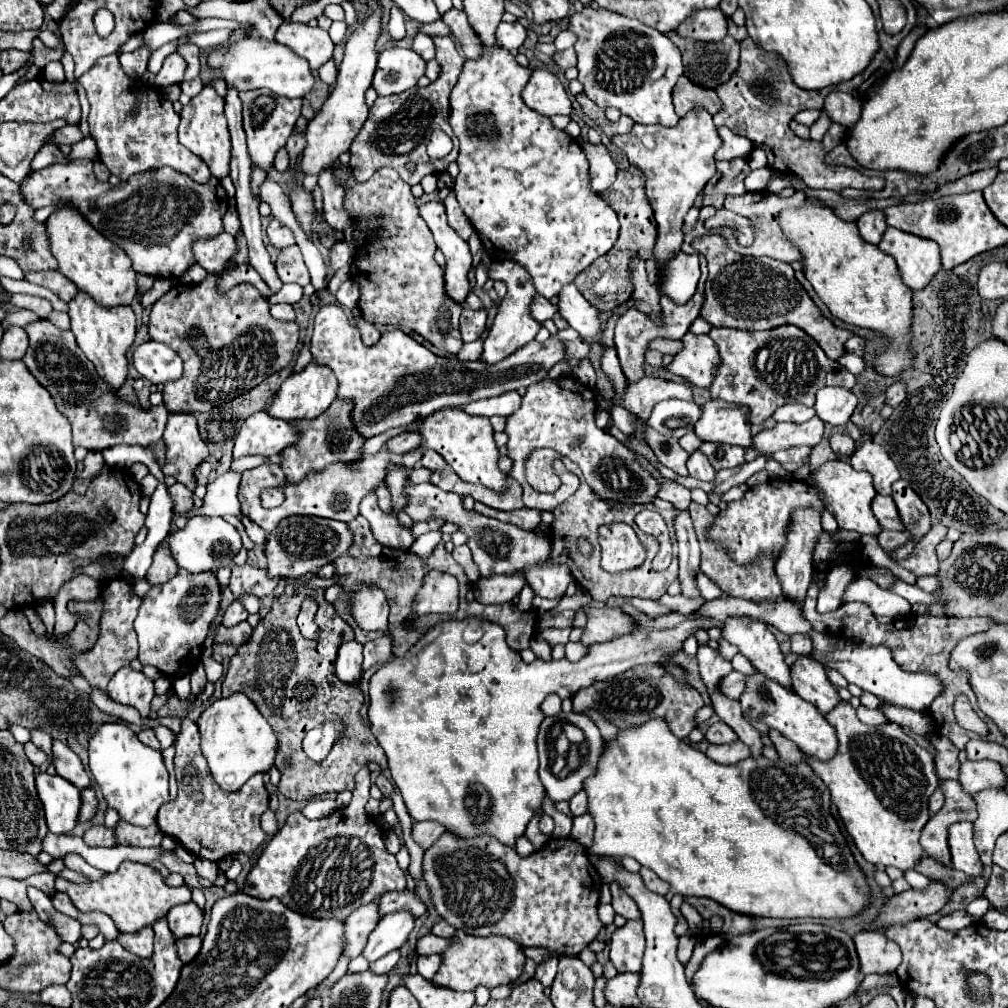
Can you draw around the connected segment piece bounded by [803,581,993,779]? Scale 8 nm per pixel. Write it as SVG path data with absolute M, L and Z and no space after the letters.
M813 581L809 591L807 591L807 601L803 605L803 617L813 625L813 631L825 633L825 635L835 635L835 637L851 637L851 639L859 639L865 645L885 645L891 649L895 663L903 669L903 671L927 671L933 675L939 675L941 683L943 683L943 695L937 695L929 707L929 713L939 729L939 733L931 733L929 741L935 745L935 749L939 751L939 755L935 757L935 765L937 765L937 775L941 779L955 779L959 773L959 763L957 763L957 753L959 749L963 749L967 745L967 741L973 737L969 731L965 731L963 727L959 727L955 713L953 713L953 703L959 695L965 695L971 703L971 707L975 709L975 713L979 713L975 695L971 691L971 685L967 681L965 671L951 671L947 665L949 659L949 651L951 647L955 647L955 643L959 641L959 637L967 637L973 635L977 631L985 631L993 625L993 619L989 617L969 617L969 619L957 619L957 617L933 617L933 615L909 615L905 619L897 619L893 623L881 625L877 623L873 611L869 609L869 605L865 603L849 603L843 605L839 611L831 611L831 613L817 613L815 609L815 599L817 599L817 583Z

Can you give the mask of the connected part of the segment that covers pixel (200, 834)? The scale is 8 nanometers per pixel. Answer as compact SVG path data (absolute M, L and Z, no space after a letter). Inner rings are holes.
M189 717L181 719L181 731L177 733L177 753L175 753L175 773L179 795L175 801L165 803L159 809L157 825L163 833L173 835L187 851L199 859L221 861L231 853L253 853L263 841L265 831L259 825L259 817L269 807L269 793L263 783L263 775L253 775L243 789L231 793L223 791L211 777L205 757L199 749L197 723Z

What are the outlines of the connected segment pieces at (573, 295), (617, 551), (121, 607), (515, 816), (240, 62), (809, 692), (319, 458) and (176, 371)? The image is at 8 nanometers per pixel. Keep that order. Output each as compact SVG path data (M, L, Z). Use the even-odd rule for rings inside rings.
M571 283L563 287L559 295L559 311L561 317L583 337L583 339L599 339L601 335L601 317L599 311L577 291Z
M625 523L599 527L599 543L603 551L601 565L605 569L633 569L645 561L645 549L641 541Z
M127 579L105 581L99 593L99 599L103 601L103 613L99 619L99 637L91 649L83 651L83 655L75 659L75 667L79 667L81 675L89 681L89 685L97 685L101 691L105 691L115 671L129 665L137 657L137 635L133 629L133 621L143 599L135 595L133 585Z
M471 617L463 619L463 621L443 621L437 627L431 627L427 631L427 635L423 639L419 639L419 643L415 643L415 647L411 647L411 651L407 651L407 655L393 657L389 663L385 663L381 669L377 669L373 673L373 677L371 677L371 681L369 681L369 721L371 721L371 733L377 737L379 745L383 747L383 751L387 755L391 777L393 777L395 785L399 787L399 791L401 791L401 795L405 799L409 815L415 821L429 821L429 819L431 821L439 821L447 831L451 831L453 835L459 835L463 839L473 839L475 835L491 835L497 841L501 841L503 845L515 847L515 841L525 835L525 827L533 819L533 815L543 811L541 805L543 805L543 799L547 797L545 787L543 787L543 783L541 783L541 779L537 775L539 761L537 761L537 745L535 745L539 723L545 719L543 713L541 713L543 699L549 693L555 693L563 700L571 697L581 687L589 687L589 685L593 685L597 681L605 681L609 677L615 677L615 675L631 669L631 667L647 665L647 663L659 663L659 659L663 655L673 655L677 649L681 649L683 639L687 639L693 633L693 629L697 629L697 627L701 627L701 625L697 625L693 621L685 621L685 623L681 623L681 625L673 627L673 629L651 629L651 627L649 629L639 629L639 631L633 631L629 635L617 637L617 639L613 639L609 643L591 645L587 649L585 657L579 659L577 663L571 663L567 659L561 659L561 661L541 661L541 659L535 659L529 665L521 659L519 653L515 653L505 643L505 631L497 623Z
M247 37L239 43L223 45L221 49L217 49L209 55L209 65L215 71L219 71L219 75L225 79L225 83L235 85L239 91L267 87L275 95L293 99L293 97L305 97L307 93L311 93L311 89L315 85L315 77L313 77L311 69L307 67L307 61L277 41L267 43L267 41Z
M801 657L791 665L791 685L799 697L813 703L821 713L829 713L839 703L839 695L827 679L825 667L811 657Z
M335 399L331 403L331 407L327 411L323 411L323 415L309 419L309 421L299 421L299 423L289 423L291 427L295 427L295 431L299 431L299 439L297 443L293 443L291 447L285 447L279 455L281 455L281 463L279 467L285 473L285 481L287 483L297 483L299 479L307 477L309 473L315 471L323 471L329 465L335 463L343 463L343 465L351 465L351 463L359 463L359 459L363 457L363 435L359 435L359 431L355 431L355 423L351 423L351 399Z
M147 341L133 351L133 365L141 373L141 377L153 381L155 385L163 385L165 381L179 379L183 373L183 365L179 355L157 341Z

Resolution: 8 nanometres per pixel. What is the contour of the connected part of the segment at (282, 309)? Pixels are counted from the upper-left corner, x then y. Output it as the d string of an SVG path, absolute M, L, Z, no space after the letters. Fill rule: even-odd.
M277 303L271 305L271 315L279 321L295 321L295 311L289 303Z

